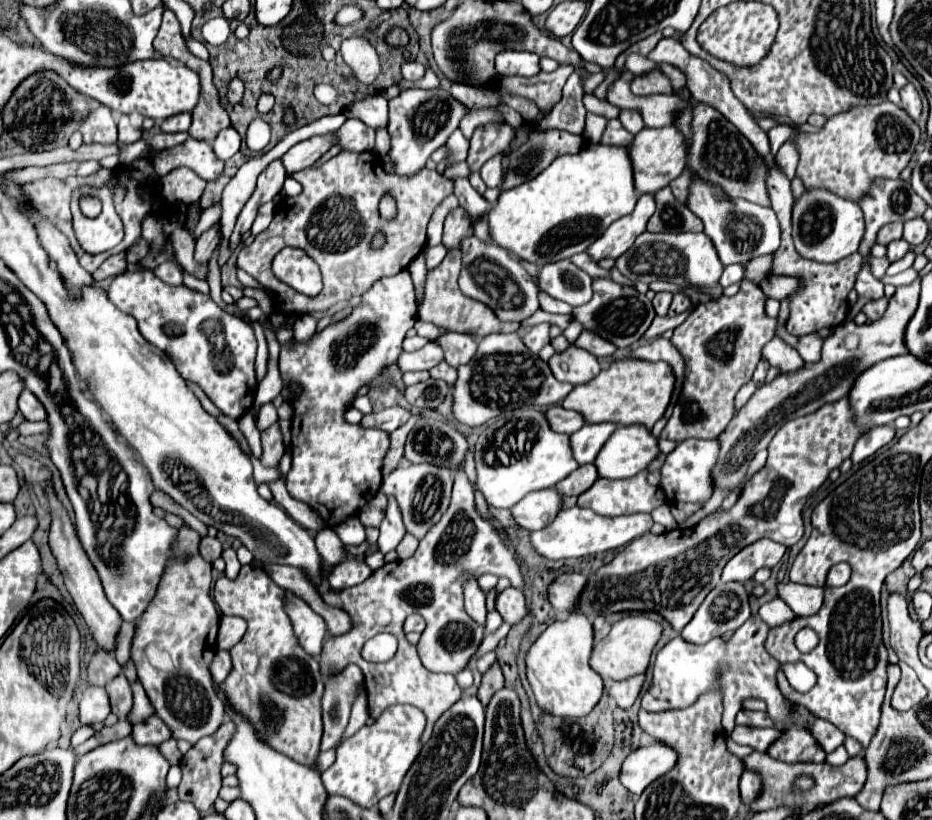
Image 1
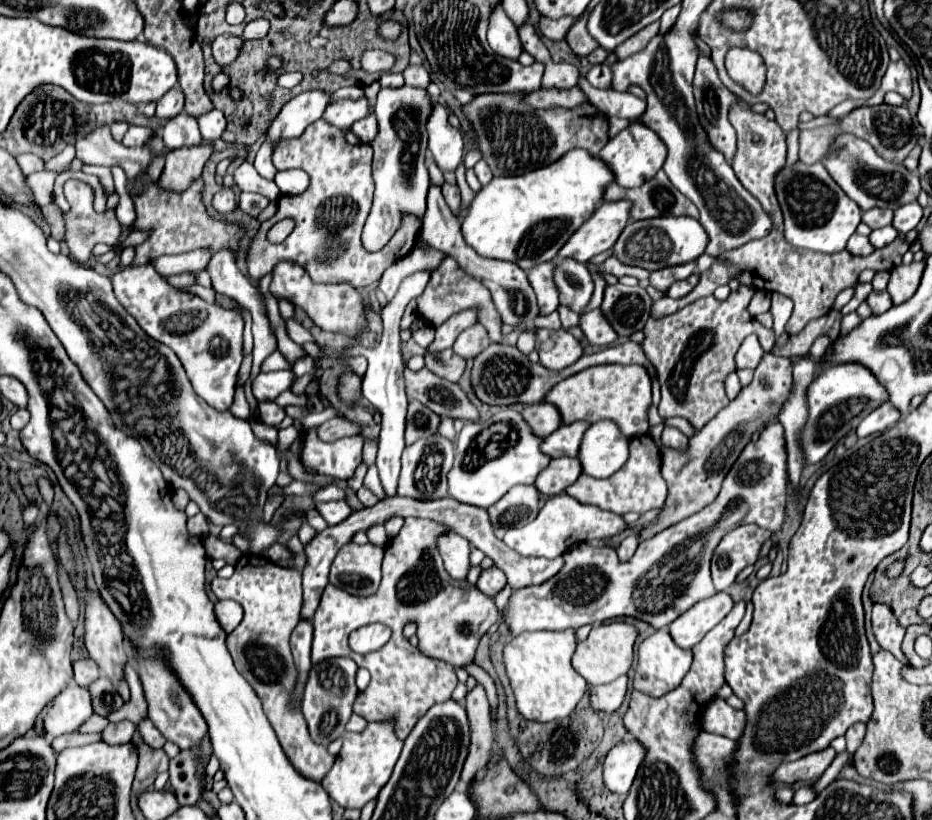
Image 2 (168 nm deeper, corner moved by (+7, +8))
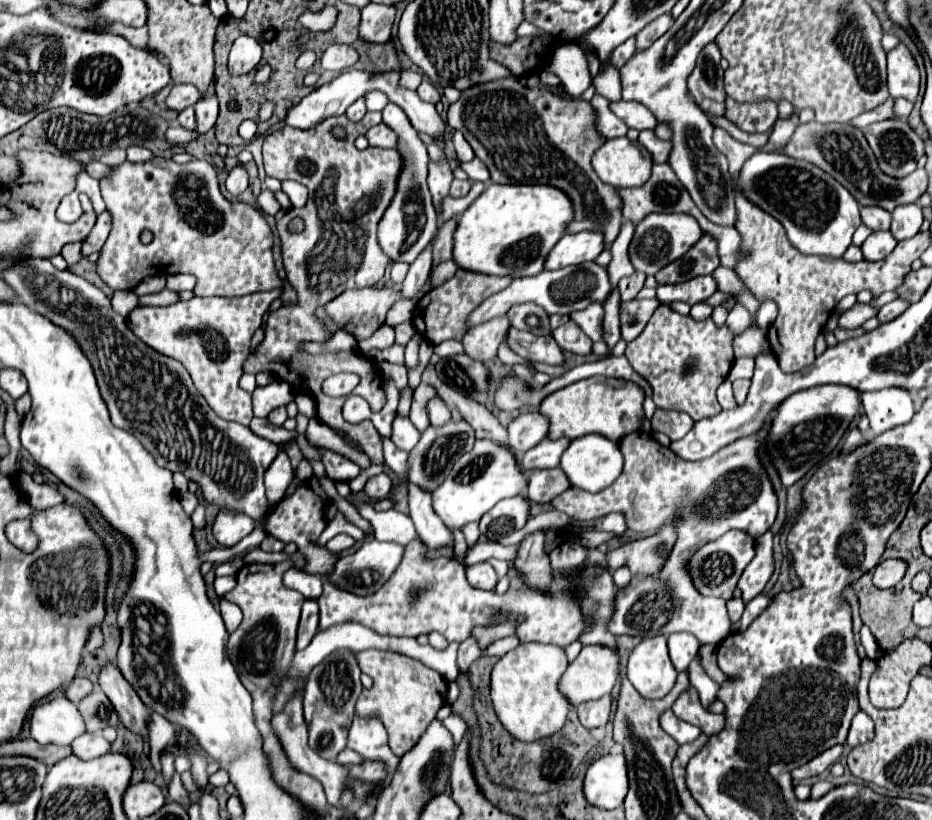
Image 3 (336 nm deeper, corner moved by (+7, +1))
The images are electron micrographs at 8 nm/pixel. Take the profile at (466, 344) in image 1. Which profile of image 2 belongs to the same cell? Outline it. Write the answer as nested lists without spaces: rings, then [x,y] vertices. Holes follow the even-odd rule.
[[[477,323],[475,327],[469,327],[467,331],[463,331],[455,345],[453,345],[453,351],[465,359],[473,359],[475,355],[479,355],[483,349],[487,349],[487,345],[491,345],[491,339],[487,335],[487,329]]]

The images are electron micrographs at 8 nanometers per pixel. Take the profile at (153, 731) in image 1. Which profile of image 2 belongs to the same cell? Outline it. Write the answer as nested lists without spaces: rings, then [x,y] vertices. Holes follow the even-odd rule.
[[[121,721],[121,723],[109,723],[107,729],[101,733],[101,741],[105,741],[107,745],[121,745],[121,743],[129,743],[131,735],[135,733],[135,723],[131,721]]]

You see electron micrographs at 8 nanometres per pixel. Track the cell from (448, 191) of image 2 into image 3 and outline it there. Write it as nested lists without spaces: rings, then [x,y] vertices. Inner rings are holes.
[[[453,180],[449,194],[451,194],[451,198],[461,198],[461,196],[465,196],[465,194],[469,192],[469,188],[471,188],[471,182],[465,182],[465,180]]]

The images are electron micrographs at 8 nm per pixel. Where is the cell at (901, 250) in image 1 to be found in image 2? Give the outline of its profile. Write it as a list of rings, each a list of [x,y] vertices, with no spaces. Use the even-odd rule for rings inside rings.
[[[883,227],[883,229],[873,229],[871,235],[869,235],[869,243],[875,247],[875,249],[881,249],[885,245],[889,245],[893,239],[897,237],[897,231],[895,227]]]

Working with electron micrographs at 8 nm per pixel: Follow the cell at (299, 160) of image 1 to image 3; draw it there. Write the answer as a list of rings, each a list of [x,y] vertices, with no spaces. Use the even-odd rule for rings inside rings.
[[[363,98],[355,100],[355,102],[347,108],[347,112],[345,112],[345,116],[347,116],[351,122],[359,122],[359,120],[363,118],[363,114],[365,114],[365,102],[363,102]]]

